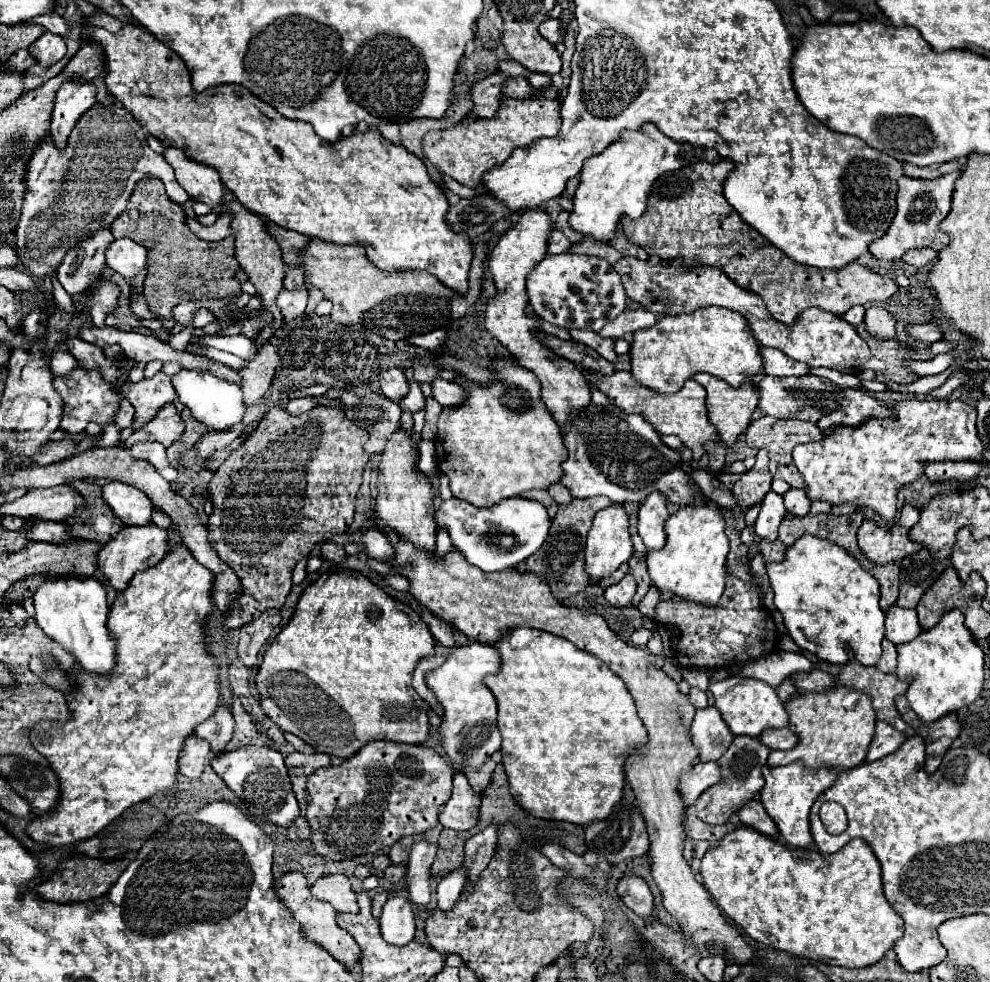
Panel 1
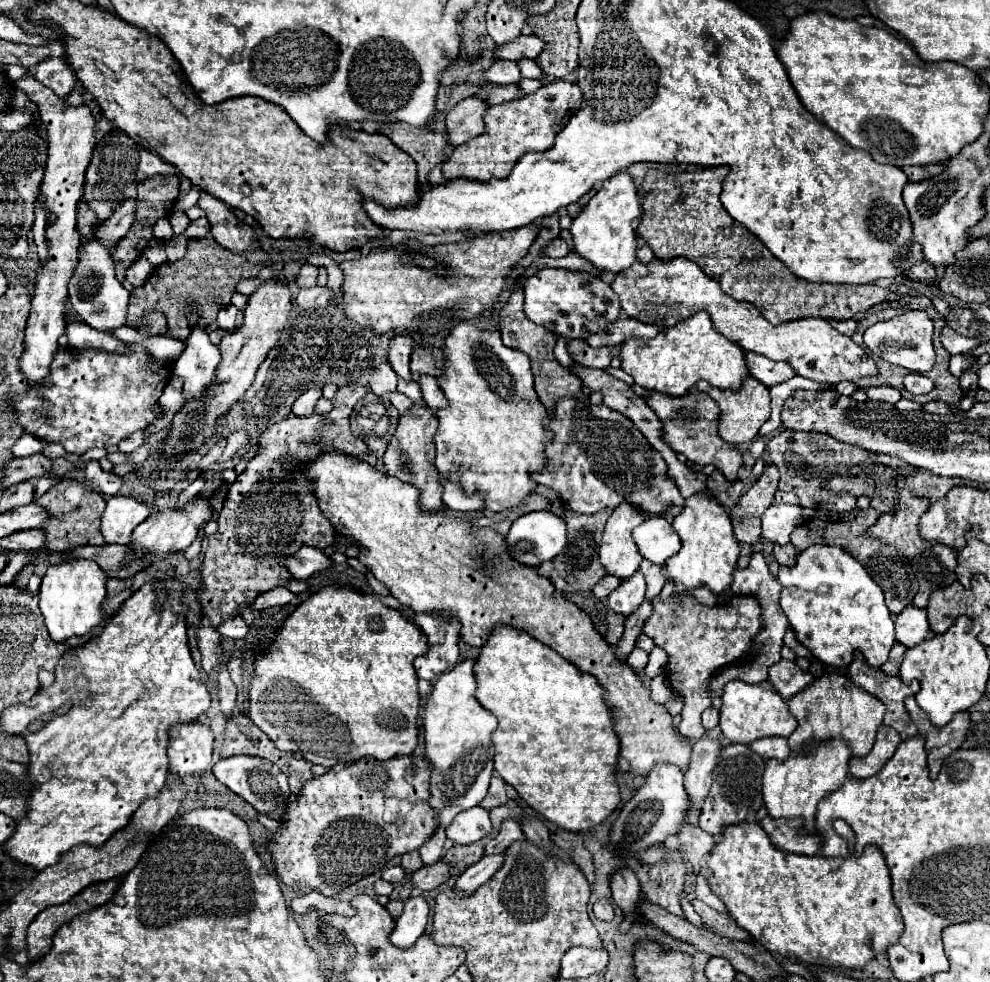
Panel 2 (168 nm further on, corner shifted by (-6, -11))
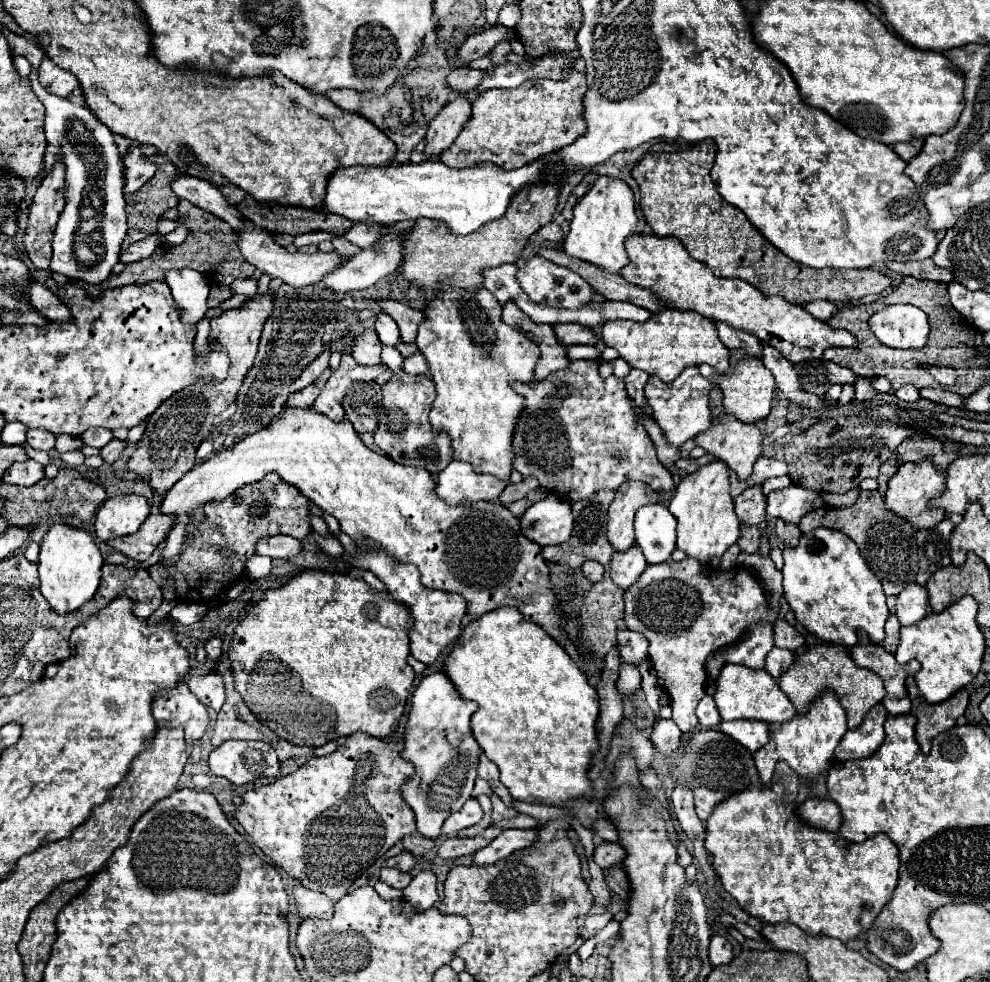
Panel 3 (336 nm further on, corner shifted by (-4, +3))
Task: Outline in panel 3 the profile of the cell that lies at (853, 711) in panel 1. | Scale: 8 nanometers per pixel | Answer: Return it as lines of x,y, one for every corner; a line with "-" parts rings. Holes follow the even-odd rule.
818,644
818,646
808,648
804,654
796,656
794,664
778,678
778,684
788,694
790,702
796,706
798,714
804,714
808,710
810,702
820,692
832,688
838,694
838,698
846,710
848,728
856,728
864,720
866,712
872,706
876,706
878,702
882,702
882,698
886,696
882,678
868,668
858,668
854,664
848,648
836,646
836,644

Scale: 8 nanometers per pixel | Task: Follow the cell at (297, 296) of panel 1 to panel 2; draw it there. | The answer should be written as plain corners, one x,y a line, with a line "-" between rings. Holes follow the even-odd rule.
314,286
314,288
300,288
298,296
294,298
294,302
304,308
304,310
316,310
316,308
322,308
328,304
328,300
332,298
332,292
324,286

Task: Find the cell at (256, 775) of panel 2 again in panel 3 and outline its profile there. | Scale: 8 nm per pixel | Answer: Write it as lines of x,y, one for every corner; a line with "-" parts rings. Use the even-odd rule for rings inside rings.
226,740
210,752
210,772
226,778
236,786
250,784
258,778
278,776
278,756
266,742

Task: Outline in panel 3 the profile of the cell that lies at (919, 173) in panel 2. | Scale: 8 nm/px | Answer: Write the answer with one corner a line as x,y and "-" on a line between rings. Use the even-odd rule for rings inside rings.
916,138
916,140
910,140
910,142
900,142
900,144
894,144
894,152
904,160
904,162
910,162
922,148
924,140
922,138

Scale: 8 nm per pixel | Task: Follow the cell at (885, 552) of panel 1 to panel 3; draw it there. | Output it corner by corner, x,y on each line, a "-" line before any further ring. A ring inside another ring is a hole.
930,458
922,460
920,464
902,464
898,472
890,478
888,490
886,490
886,508
892,508
894,514
910,520
916,530
922,528
934,528
936,526
936,510
928,506
932,498
942,494
946,490
946,472
936,470

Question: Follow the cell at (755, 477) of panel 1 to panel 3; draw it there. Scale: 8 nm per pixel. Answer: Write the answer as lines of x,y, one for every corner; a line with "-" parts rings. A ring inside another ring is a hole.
760,486
744,490
736,500
736,514
742,524
760,524
766,522
766,498
762,496

